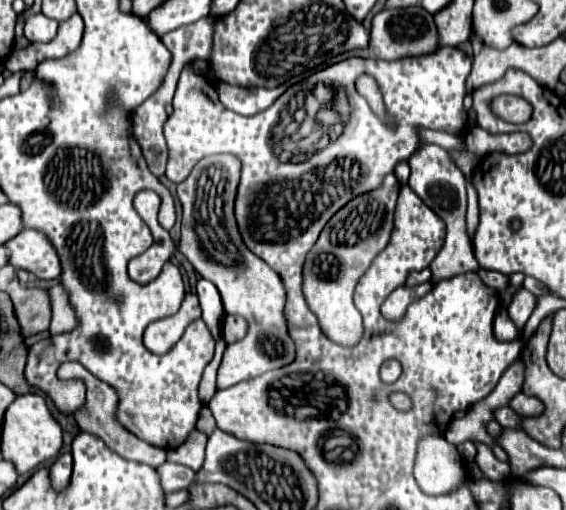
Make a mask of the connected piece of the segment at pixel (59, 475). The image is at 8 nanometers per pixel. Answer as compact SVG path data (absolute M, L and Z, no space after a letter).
M62 453L54 465L50 467L52 473L52 483L56 489L64 489L70 481L70 473L72 473L72 455L70 453Z

